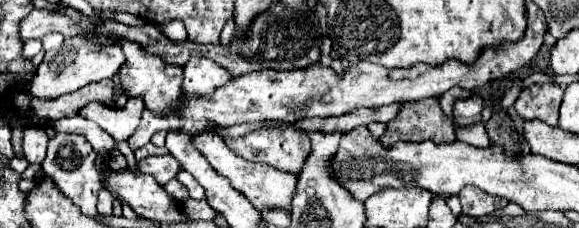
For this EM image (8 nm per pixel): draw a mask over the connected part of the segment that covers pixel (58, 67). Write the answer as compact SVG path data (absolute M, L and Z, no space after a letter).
M84 36L66 38L60 48L46 52L42 64L38 66L38 72L34 74L34 78L30 82L28 92L40 100L54 100L62 94L76 92L78 88L84 88L92 82L114 78L114 74L118 72L122 62L124 62L124 54L122 54L120 46L114 46L114 44L94 46L92 42L84 40Z

